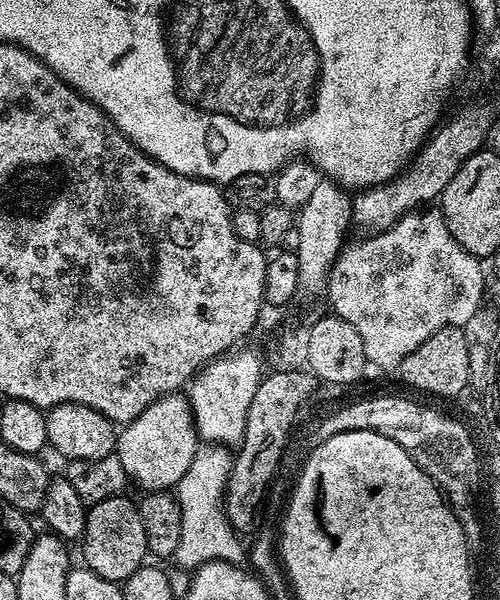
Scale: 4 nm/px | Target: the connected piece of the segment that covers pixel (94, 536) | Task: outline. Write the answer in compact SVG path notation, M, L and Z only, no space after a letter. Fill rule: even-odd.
M116 496L88 506L85 532L79 538L84 568L103 579L118 583L125 582L136 569L140 569L147 557L146 535L142 526L137 521L135 523L125 518L121 500L120 496Z

